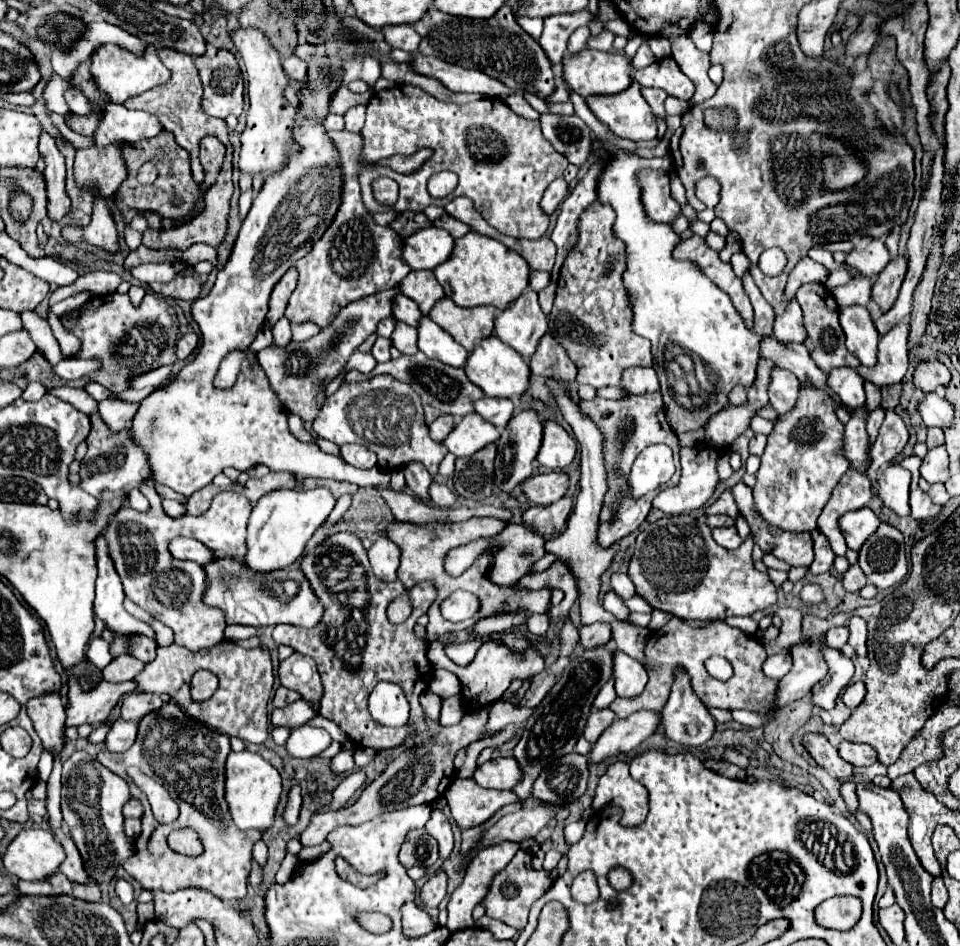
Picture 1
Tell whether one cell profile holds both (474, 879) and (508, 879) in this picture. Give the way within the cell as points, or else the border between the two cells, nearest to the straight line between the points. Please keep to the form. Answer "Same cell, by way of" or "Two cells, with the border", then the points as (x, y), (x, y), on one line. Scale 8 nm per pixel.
Two cells, with the border (481, 905), (485, 896), (489, 893), (492, 881), (497, 877), (497, 874), (500, 874), (507, 867), (520, 849)

